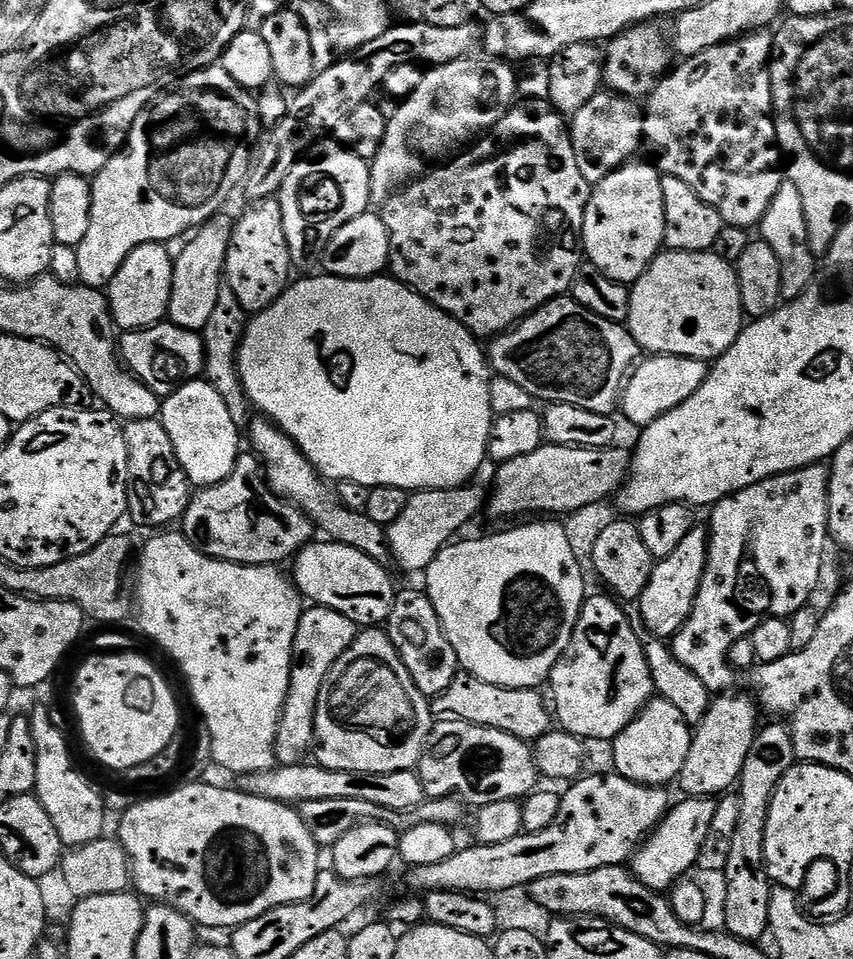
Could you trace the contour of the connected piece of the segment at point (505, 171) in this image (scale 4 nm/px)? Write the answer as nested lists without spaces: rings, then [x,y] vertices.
[[[547,100],[520,107],[510,109],[487,134],[464,150],[469,152],[461,151],[444,162],[449,164],[425,171],[382,206],[390,234],[391,275],[453,316],[477,338],[495,338],[515,328],[536,308],[565,295],[582,263],[582,226],[593,185],[578,170],[565,117]]]

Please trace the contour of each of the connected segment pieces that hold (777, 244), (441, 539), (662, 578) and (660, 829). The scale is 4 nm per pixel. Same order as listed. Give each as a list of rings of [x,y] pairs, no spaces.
[[[790,182],[778,186],[778,194],[774,194],[770,210],[766,210],[766,214],[760,219],[758,232],[778,257],[782,274],[781,301],[797,300],[811,286],[812,277],[818,271],[818,257],[810,250],[810,238],[806,234],[806,214],[802,210],[802,197],[798,194],[798,186]]]
[[[465,486],[463,488],[429,488],[427,490],[416,490],[411,493],[406,502],[406,510],[397,521],[392,523],[386,530],[388,534],[388,545],[392,551],[393,561],[401,564],[408,572],[423,573],[434,562],[437,554],[447,548],[449,544],[457,539],[456,532],[460,532],[472,519],[475,518],[486,504],[486,492],[480,488]]]
[[[694,526],[681,544],[664,560],[655,561],[650,582],[642,590],[639,598],[640,616],[644,619],[644,628],[653,637],[671,638],[680,631],[694,610],[696,595],[708,565],[708,530],[704,526]]]
[[[690,796],[681,801],[669,807],[662,823],[636,849],[630,861],[634,875],[650,886],[650,890],[661,894],[667,893],[677,880],[687,877],[691,873],[688,871],[696,868],[698,850],[702,850],[702,842],[706,842],[706,834],[710,834],[710,822],[714,822],[715,799]]]

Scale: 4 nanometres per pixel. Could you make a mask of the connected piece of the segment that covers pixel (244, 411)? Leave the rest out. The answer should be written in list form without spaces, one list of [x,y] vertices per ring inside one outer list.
[[[226,286],[221,287],[218,294],[218,306],[214,306],[214,314],[210,314],[210,322],[206,322],[202,329],[204,337],[204,374],[203,379],[214,390],[218,390],[226,406],[229,407],[230,415],[234,418],[240,430],[247,429],[250,423],[250,405],[248,395],[240,381],[240,343],[248,329],[250,314],[242,310],[242,302],[234,298],[234,290]]]

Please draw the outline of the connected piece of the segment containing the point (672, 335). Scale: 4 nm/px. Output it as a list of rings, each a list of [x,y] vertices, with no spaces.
[[[661,251],[642,274],[642,278],[638,278],[636,283],[631,285],[630,291],[632,297],[626,327],[636,343],[648,354],[685,356],[715,362],[723,352],[730,350],[730,346],[734,346],[740,329],[746,323],[736,269],[722,258],[718,258],[713,251]]]

